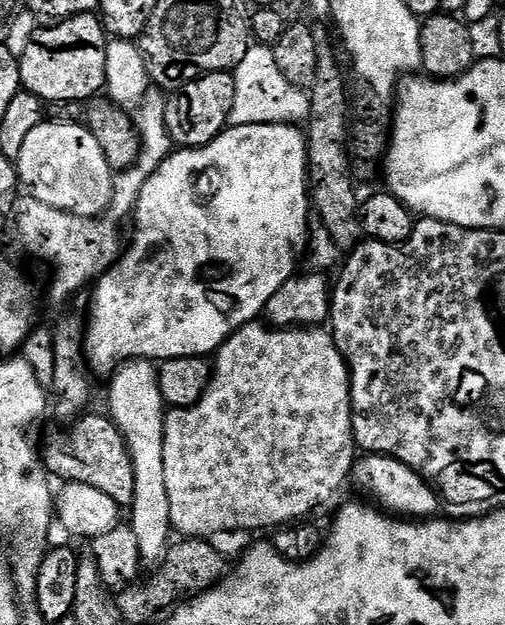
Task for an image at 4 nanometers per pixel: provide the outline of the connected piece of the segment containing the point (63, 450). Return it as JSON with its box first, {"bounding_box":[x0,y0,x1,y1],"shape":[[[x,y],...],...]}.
{"bounding_box":[42,415,134,506],"shape":[[[83,415],[71,425],[72,432],[52,432],[42,447],[44,467],[60,482],[94,486],[102,494],[110,494],[121,506],[131,505],[134,498],[134,466],[124,436],[107,415]]]}

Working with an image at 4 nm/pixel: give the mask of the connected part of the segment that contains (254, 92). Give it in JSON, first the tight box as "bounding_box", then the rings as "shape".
{"bounding_box":[229,47,312,126],"shape":[[[249,47],[246,58],[234,69],[234,106],[230,110],[229,125],[250,126],[251,124],[294,124],[303,125],[310,114],[312,101],[305,89],[286,82],[282,70],[278,70],[275,51],[271,47]]]}

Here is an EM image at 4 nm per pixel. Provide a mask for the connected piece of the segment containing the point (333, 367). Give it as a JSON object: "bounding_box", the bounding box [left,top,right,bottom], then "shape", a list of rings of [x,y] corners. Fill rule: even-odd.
{"bounding_box":[164,322,358,538],"shape":[[[253,322],[242,326],[235,332],[227,342],[224,343],[214,354],[214,367],[212,370],[212,381],[208,384],[202,398],[190,408],[173,408],[164,418],[164,477],[166,478],[166,498],[170,502],[170,522],[173,529],[184,538],[216,538],[220,531],[240,532],[243,528],[276,528],[279,524],[283,526],[291,525],[293,522],[303,521],[311,514],[315,508],[320,508],[344,483],[349,483],[350,477],[354,472],[354,457],[358,449],[356,441],[352,438],[352,378],[348,374],[348,363],[344,361],[344,355],[338,350],[336,340],[332,337],[331,331],[325,330],[320,326],[302,328],[299,330],[281,330],[269,326],[264,322]]]}

